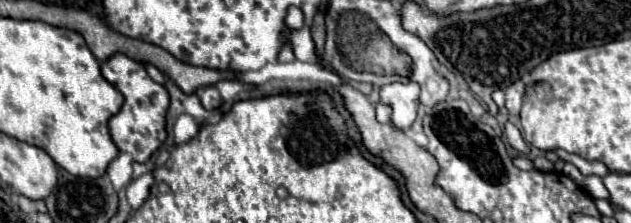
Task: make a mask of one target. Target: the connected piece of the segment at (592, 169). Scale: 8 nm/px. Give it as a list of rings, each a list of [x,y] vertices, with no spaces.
[[[555,149],[554,152],[563,160],[573,163],[585,176],[599,174],[600,170],[608,168],[600,161],[588,161],[574,154],[569,154],[561,149]]]

